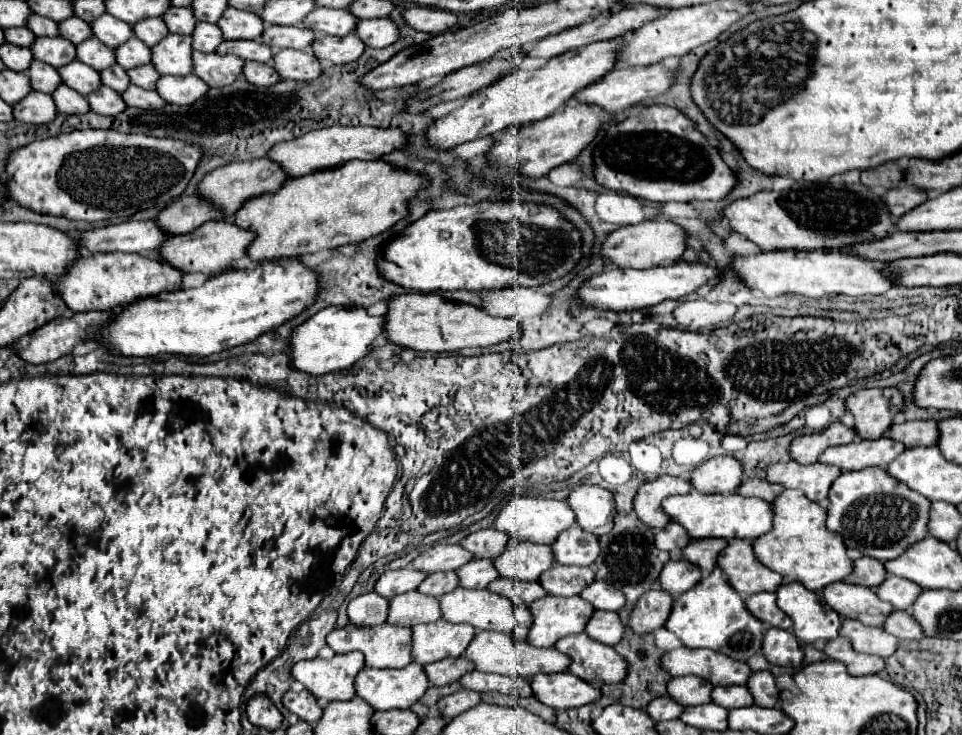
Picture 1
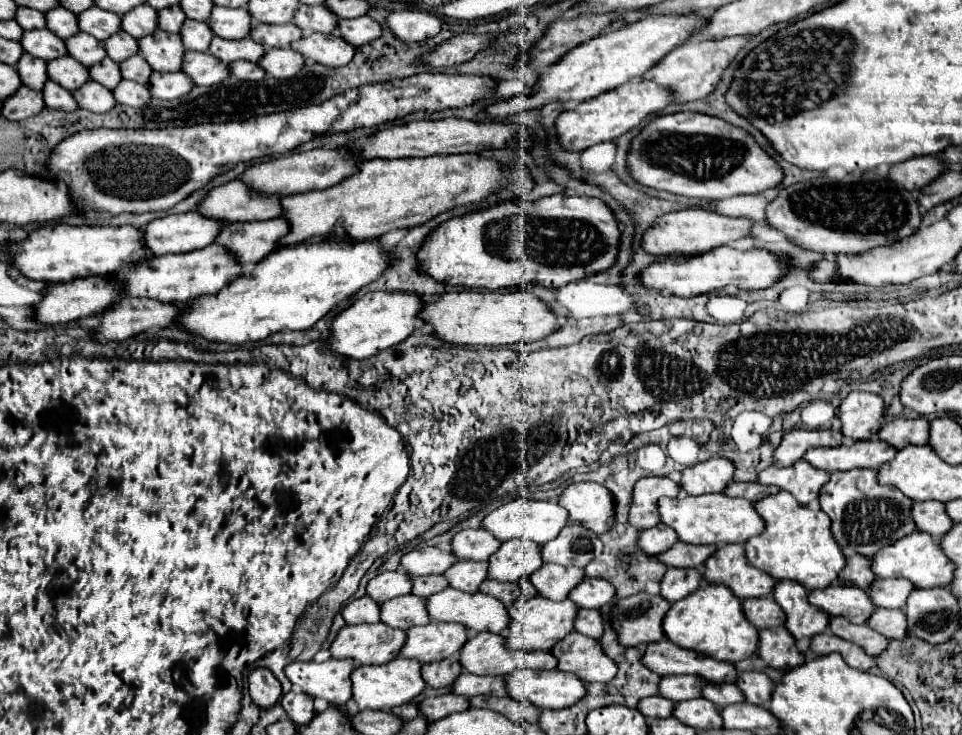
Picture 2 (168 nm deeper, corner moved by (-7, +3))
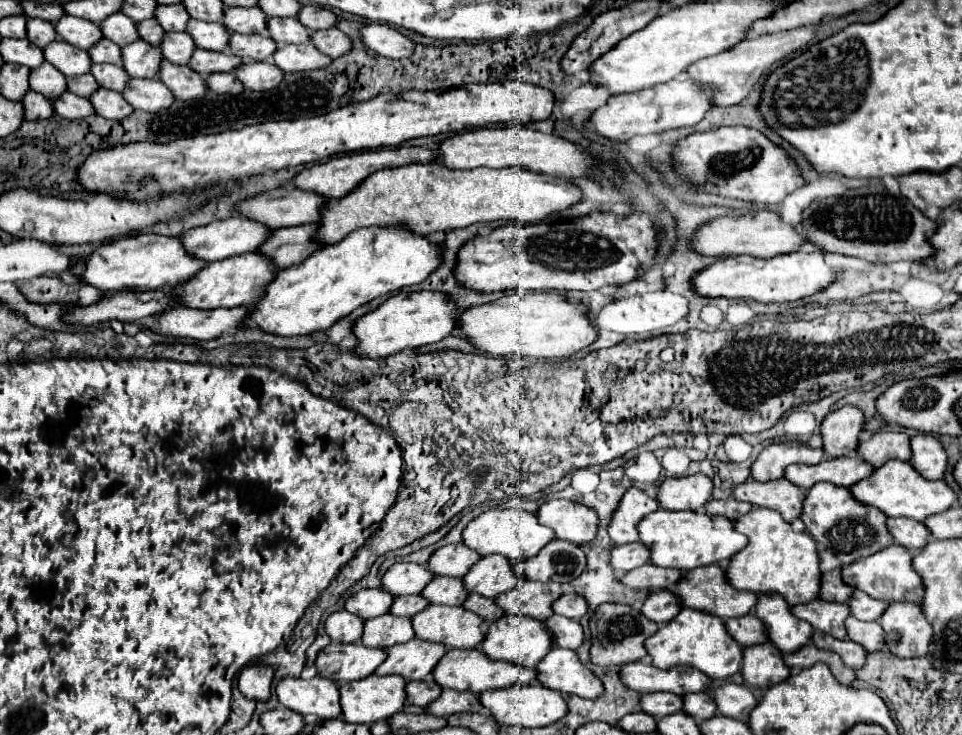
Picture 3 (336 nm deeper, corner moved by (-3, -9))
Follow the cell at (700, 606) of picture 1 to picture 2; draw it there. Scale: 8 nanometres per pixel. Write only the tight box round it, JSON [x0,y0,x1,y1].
[664,583,758,661]

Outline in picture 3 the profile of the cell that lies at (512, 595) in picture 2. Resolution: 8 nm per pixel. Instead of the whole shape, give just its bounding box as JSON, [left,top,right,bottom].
[462,593,504,623]

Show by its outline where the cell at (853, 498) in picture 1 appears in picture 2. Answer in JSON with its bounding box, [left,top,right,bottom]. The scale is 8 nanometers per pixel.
[818,469,918,557]

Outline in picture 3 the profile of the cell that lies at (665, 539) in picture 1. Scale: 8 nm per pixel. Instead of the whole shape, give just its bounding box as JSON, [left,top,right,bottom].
[610,541,646,573]

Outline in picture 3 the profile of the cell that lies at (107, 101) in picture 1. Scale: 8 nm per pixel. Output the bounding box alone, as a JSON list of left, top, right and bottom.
[52,91,94,119]

